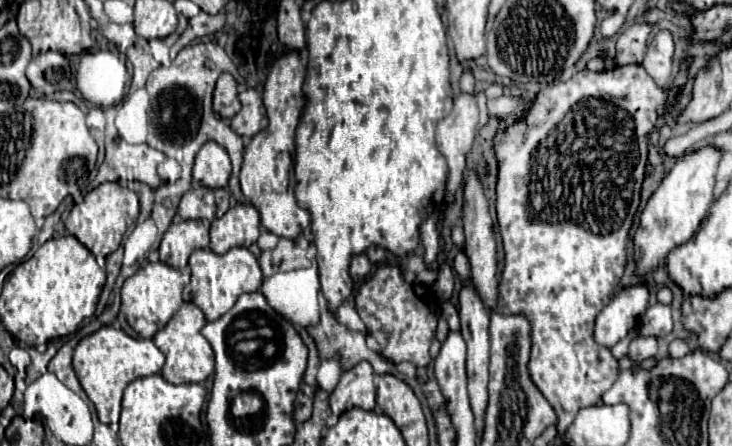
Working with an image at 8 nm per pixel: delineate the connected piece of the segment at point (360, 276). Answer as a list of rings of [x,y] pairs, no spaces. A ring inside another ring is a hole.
[[[358,255],[358,257],[354,257],[354,259],[352,259],[350,275],[352,275],[352,279],[354,279],[354,281],[364,281],[364,279],[368,277],[370,269],[372,269],[372,265],[370,265],[368,257],[366,257],[366,255]]]

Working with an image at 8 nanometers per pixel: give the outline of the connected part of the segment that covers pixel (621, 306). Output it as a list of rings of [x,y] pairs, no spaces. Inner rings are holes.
[[[640,283],[624,287],[596,317],[594,337],[604,347],[614,347],[630,329],[636,327],[640,313],[650,303],[650,285]]]

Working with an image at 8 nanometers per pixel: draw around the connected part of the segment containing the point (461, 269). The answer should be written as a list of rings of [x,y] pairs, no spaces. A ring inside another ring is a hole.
[[[458,251],[458,255],[454,257],[454,269],[456,269],[456,273],[460,275],[462,283],[466,285],[468,275],[470,275],[470,263],[468,263],[468,257],[466,257],[464,251]]]

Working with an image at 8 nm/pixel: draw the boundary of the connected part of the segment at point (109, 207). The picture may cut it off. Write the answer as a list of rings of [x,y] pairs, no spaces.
[[[102,183],[100,187],[92,189],[81,204],[72,207],[68,219],[64,221],[66,235],[78,237],[78,241],[86,245],[96,257],[106,257],[120,247],[128,225],[132,225],[138,219],[138,213],[140,205],[134,191],[118,183]]]

